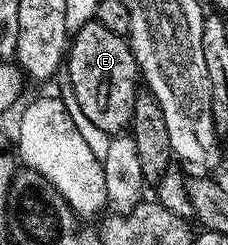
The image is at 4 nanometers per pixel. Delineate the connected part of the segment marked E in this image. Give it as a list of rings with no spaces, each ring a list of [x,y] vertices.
[[[95,20],[86,23],[71,35],[66,70],[67,66],[67,85],[72,86],[86,120],[111,136],[121,133],[131,123],[138,91],[136,58],[125,35],[110,32],[110,28]]]

